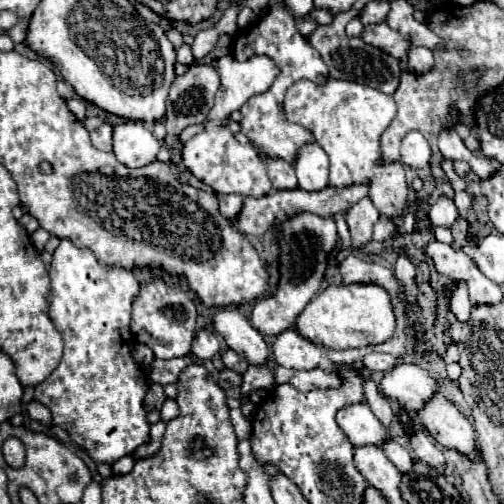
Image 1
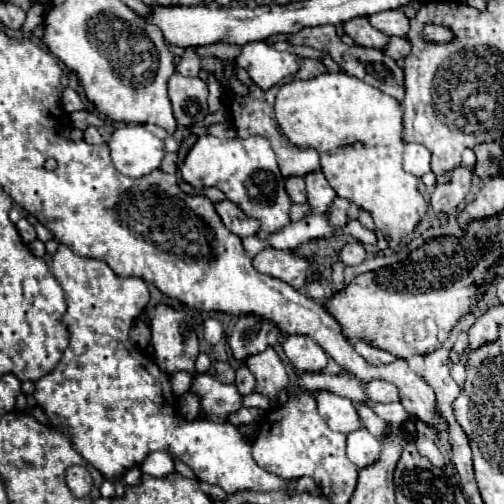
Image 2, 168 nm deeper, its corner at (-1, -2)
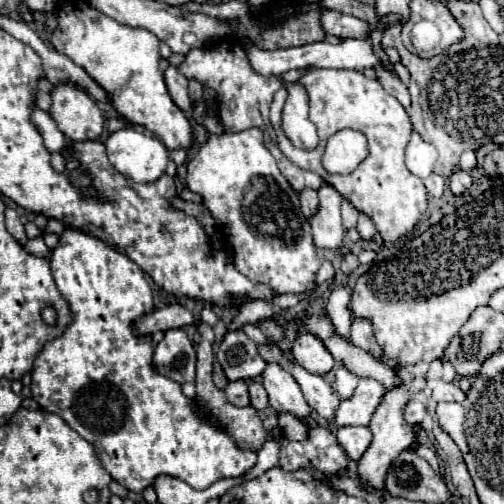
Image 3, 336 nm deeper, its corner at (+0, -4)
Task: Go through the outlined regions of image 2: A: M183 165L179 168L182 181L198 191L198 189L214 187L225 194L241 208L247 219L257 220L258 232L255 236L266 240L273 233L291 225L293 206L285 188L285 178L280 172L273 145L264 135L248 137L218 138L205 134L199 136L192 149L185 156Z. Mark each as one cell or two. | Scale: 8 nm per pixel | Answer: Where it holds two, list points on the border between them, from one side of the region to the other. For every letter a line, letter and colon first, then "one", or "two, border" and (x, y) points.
A: one

